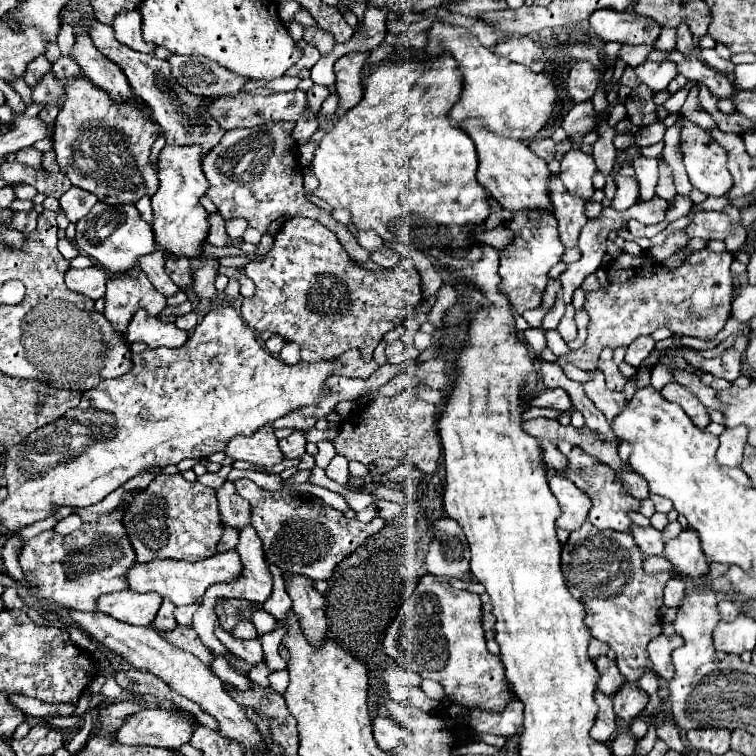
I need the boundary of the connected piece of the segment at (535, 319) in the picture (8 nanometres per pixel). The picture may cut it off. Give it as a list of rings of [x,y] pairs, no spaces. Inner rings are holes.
[[[541,308],[526,310],[523,315],[524,319],[534,328],[541,326],[545,311]]]

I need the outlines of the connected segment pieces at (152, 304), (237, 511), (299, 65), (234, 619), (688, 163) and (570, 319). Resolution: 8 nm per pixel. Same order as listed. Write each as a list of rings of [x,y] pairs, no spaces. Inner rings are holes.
[[[144,272],[136,278],[130,278],[128,274],[108,278],[104,316],[114,322],[114,328],[126,332],[126,326],[138,308],[146,308],[150,316],[158,316],[166,308],[166,296],[150,284]]]
[[[226,480],[222,484],[222,488],[216,490],[216,496],[218,496],[218,504],[220,504],[220,516],[226,526],[234,526],[236,530],[252,526],[250,504],[242,496],[238,496],[232,482]]]
[[[304,40],[298,42],[298,48],[302,50],[302,58],[286,72],[286,76],[300,76],[300,72],[304,68],[312,68],[318,62],[318,58],[320,58],[320,52],[316,48],[312,48],[312,46],[308,46]]]
[[[222,598],[222,600],[216,600],[216,606],[214,606],[214,612],[218,616],[218,626],[232,634],[234,626],[240,622],[240,620],[252,620],[252,614],[254,610],[258,610],[260,604],[254,604],[254,602],[248,602],[248,600],[236,600],[236,598]]]
[[[680,120],[680,124],[682,124],[682,154],[684,154],[684,166],[686,166],[690,184],[696,190],[704,192],[706,196],[714,196],[714,198],[726,196],[728,190],[734,186],[732,174],[728,172],[726,150],[716,140],[712,140],[700,126],[686,122],[686,120]]]
[[[566,304],[566,312],[556,328],[560,332],[560,336],[564,338],[564,342],[572,342],[576,338],[576,324],[574,324],[574,308],[570,304]]]

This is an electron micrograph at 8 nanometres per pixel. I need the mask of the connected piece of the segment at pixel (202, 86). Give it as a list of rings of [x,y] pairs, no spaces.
[[[170,56],[166,58],[166,62],[172,68],[172,76],[190,92],[190,94],[198,94],[198,96],[234,96],[240,92],[242,84],[246,82],[246,78],[218,66],[216,62],[202,58],[202,56]]]

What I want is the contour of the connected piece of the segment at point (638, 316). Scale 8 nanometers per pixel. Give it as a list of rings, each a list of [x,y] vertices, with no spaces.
[[[708,248],[692,252],[686,256],[684,264],[678,268],[668,268],[662,262],[656,262],[650,258],[650,254],[632,256],[628,252],[622,252],[618,258],[614,258],[608,264],[608,286],[602,286],[598,292],[586,292],[586,312],[590,316],[588,322],[588,338],[580,350],[568,352],[566,356],[558,358],[558,364],[564,366],[566,362],[572,362],[574,366],[582,370],[596,370],[598,368],[598,356],[602,348],[620,348],[630,346],[638,336],[652,334],[656,328],[668,328],[674,334],[694,336],[702,340],[714,338],[726,324],[730,314],[730,300],[732,300],[732,254],[730,252],[712,252]]]

